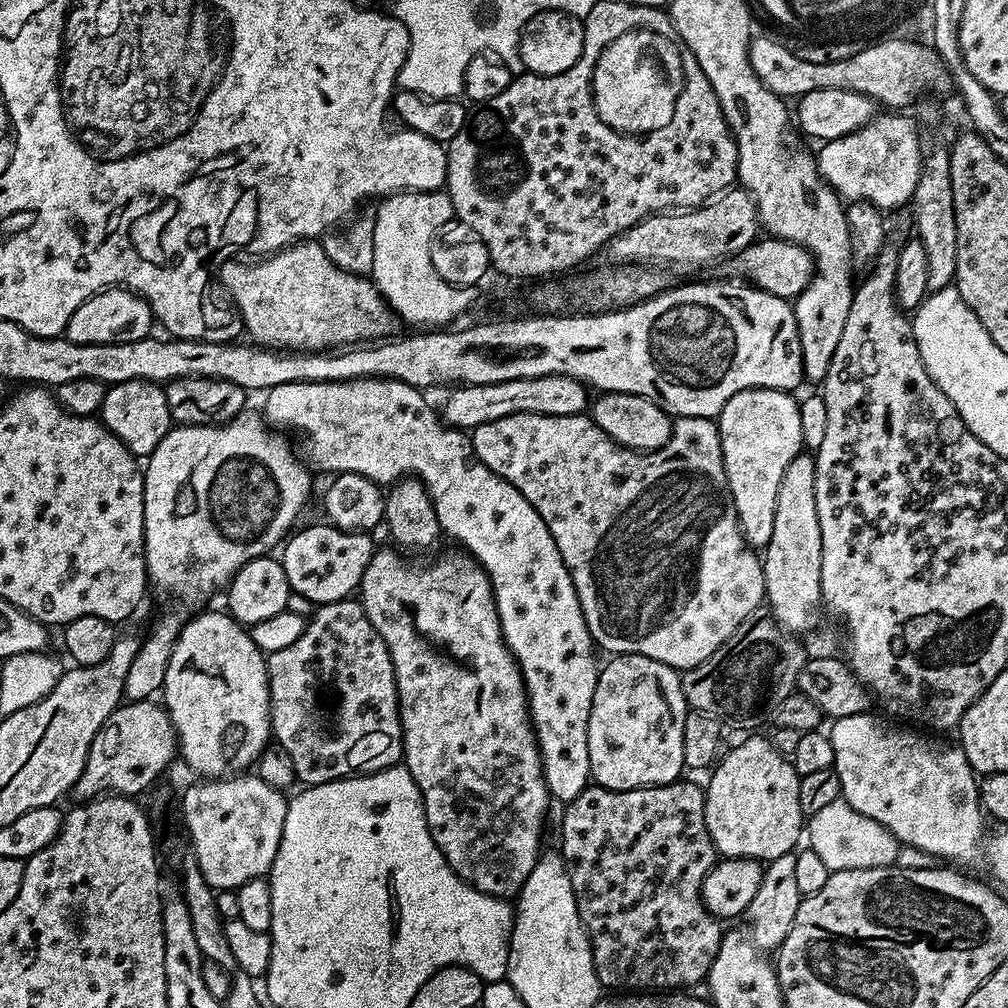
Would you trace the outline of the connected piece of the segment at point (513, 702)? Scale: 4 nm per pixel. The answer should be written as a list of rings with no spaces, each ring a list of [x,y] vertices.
[[[388,546],[381,547],[373,551],[370,562],[362,574],[358,599],[366,610],[366,618],[370,618],[374,630],[378,630],[382,642],[386,644],[386,650],[390,652],[396,679],[396,697],[400,707],[400,729],[404,735],[402,764],[414,778],[424,799],[424,813],[430,838],[434,838],[434,846],[442,850],[454,874],[458,874],[460,879],[465,880],[473,888],[491,896],[512,898],[519,893],[526,878],[530,878],[530,870],[534,870],[536,861],[542,855],[540,835],[544,832],[544,815],[548,812],[550,797],[544,781],[544,767],[540,761],[540,746],[536,742],[536,731],[532,728],[532,718],[528,714],[528,695],[524,692],[524,676],[516,665],[516,659],[512,657],[512,651],[504,641],[492,584],[488,581],[484,569],[467,552],[455,551],[448,552],[445,556],[430,561],[429,564],[411,564],[410,561],[400,557],[403,555],[399,551]]]

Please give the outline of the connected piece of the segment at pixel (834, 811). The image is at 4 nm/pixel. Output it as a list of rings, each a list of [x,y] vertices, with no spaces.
[[[842,798],[830,802],[830,806],[818,810],[818,814],[807,817],[806,844],[807,847],[814,850],[814,854],[818,854],[818,858],[822,858],[822,862],[826,862],[829,872],[886,868],[895,865],[899,861],[896,859],[899,858],[900,851],[902,851],[900,841],[896,839],[894,834],[890,834],[890,830],[886,830],[886,826],[874,822],[874,818],[866,818],[866,814],[858,814],[858,810],[854,810],[854,806],[850,806]]]

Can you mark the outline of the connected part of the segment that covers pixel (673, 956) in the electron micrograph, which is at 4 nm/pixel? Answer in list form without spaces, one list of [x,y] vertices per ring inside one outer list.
[[[687,778],[675,780],[673,784],[659,784],[653,788],[635,788],[634,790],[606,790],[599,786],[589,786],[578,794],[578,798],[567,801],[564,817],[560,820],[560,848],[564,865],[574,890],[574,902],[578,906],[580,920],[588,931],[588,940],[592,943],[592,961],[596,976],[601,985],[608,990],[688,990],[692,984],[707,977],[710,966],[718,954],[722,935],[721,921],[704,908],[700,899],[700,888],[704,885],[706,874],[718,863],[718,853],[710,834],[706,830],[704,813],[705,789],[691,784]]]

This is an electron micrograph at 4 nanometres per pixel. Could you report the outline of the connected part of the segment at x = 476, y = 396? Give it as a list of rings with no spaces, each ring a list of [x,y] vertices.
[[[546,374],[538,378],[510,378],[493,384],[456,386],[444,400],[442,419],[450,428],[471,430],[486,422],[498,422],[510,414],[546,414],[547,416],[579,416],[589,407],[589,389],[580,381],[562,374]]]

